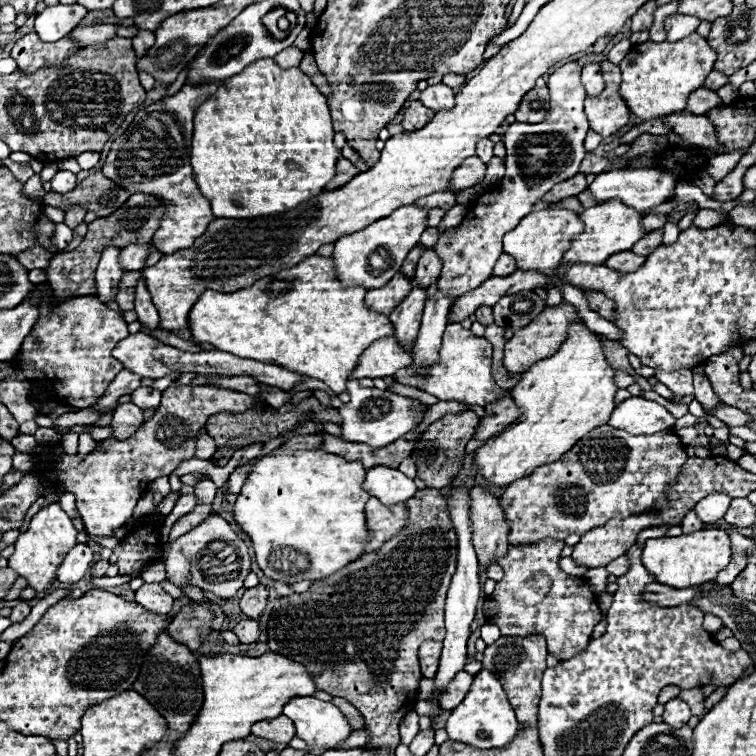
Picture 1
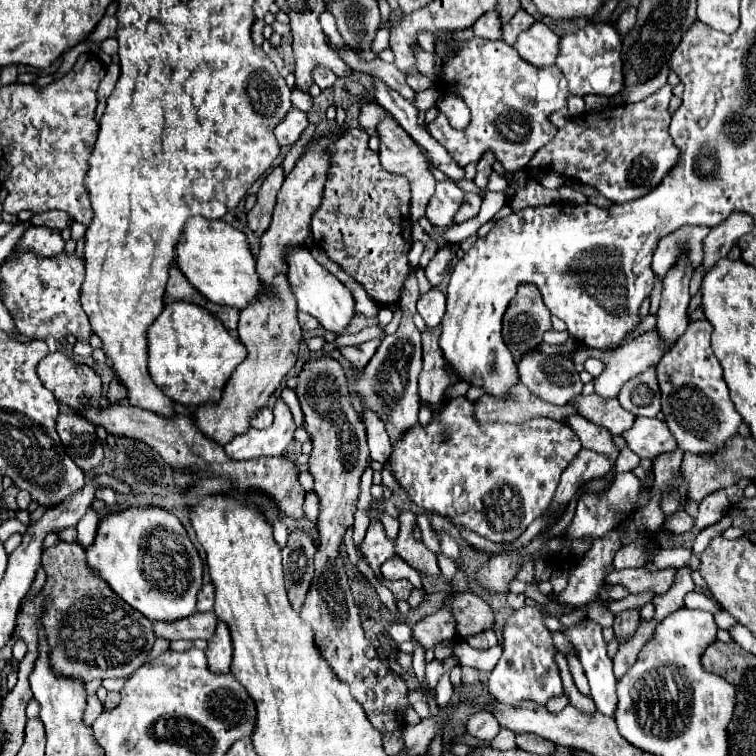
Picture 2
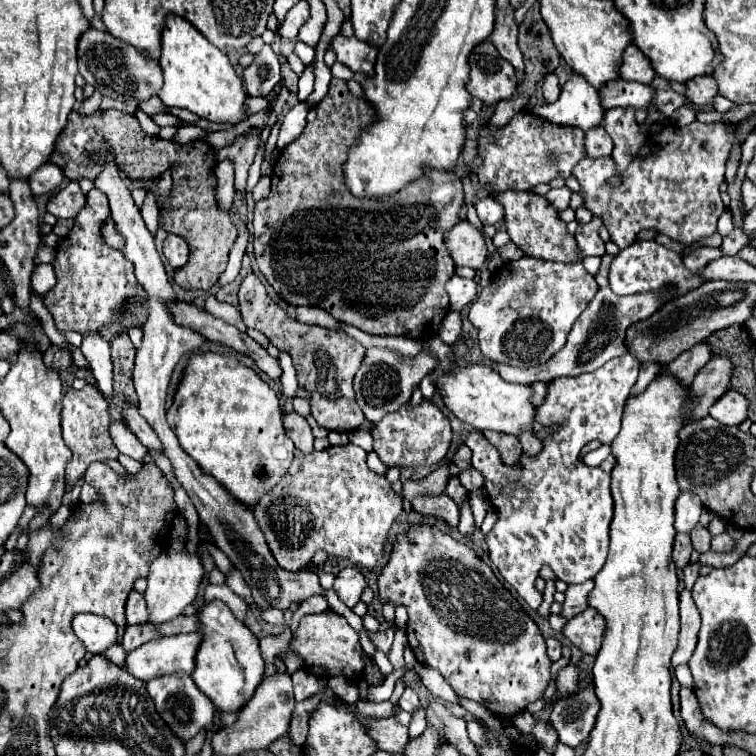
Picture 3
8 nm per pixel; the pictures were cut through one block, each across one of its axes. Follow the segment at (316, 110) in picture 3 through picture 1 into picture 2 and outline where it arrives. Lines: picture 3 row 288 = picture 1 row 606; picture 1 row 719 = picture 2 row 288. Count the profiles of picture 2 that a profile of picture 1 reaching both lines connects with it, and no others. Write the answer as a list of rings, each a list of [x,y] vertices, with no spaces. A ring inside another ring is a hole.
[[[362,128],[346,130],[344,136],[332,148],[332,166],[324,186],[324,198],[320,208],[312,216],[312,236],[314,242],[326,250],[326,254],[342,266],[356,282],[360,282],[368,296],[378,306],[394,306],[400,302],[400,292],[404,280],[410,276],[412,268],[408,264],[408,250],[412,246],[410,236],[410,186],[404,176],[390,174],[382,168],[378,152],[368,146],[368,132]]]

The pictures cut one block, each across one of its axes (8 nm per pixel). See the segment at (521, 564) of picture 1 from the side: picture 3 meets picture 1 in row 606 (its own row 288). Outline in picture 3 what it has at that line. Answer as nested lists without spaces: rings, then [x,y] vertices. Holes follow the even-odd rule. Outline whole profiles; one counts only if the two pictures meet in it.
[[[600,218],[578,226],[578,260],[574,264],[522,256],[516,262],[504,262],[502,268],[496,270],[492,284],[482,288],[470,308],[470,322],[478,328],[480,350],[488,360],[520,368],[538,366],[566,344],[574,322],[598,292],[598,284],[582,266],[582,258],[604,254],[604,242],[598,236],[600,226]]]

